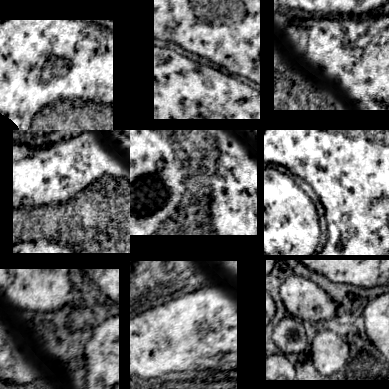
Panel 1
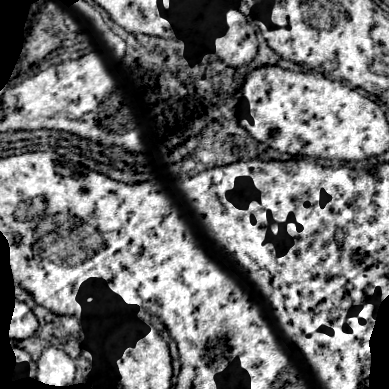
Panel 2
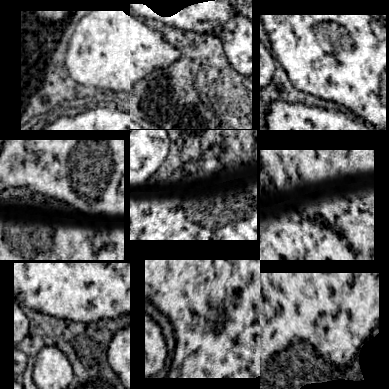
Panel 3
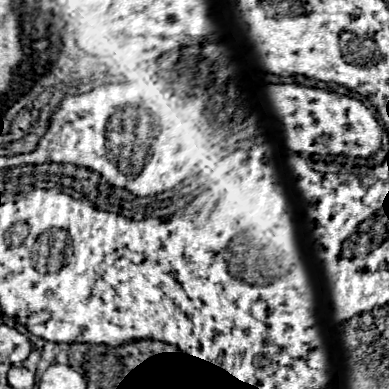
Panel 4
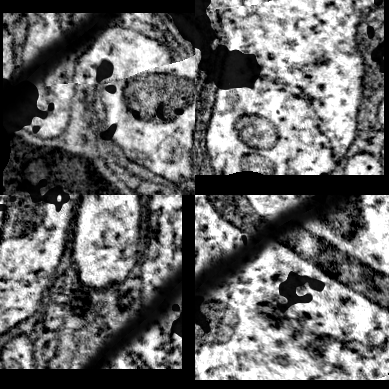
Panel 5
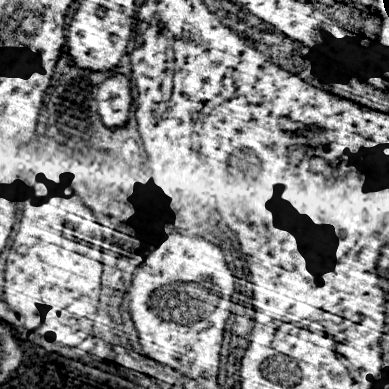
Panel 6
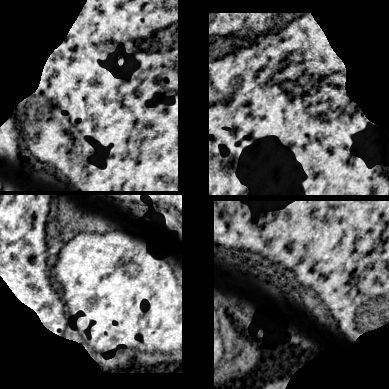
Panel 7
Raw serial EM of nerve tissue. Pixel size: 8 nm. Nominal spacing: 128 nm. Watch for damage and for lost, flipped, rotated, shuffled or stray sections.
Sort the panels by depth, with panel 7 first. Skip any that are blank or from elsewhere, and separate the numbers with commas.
7, 6, 5, 4, 3, 2, 1

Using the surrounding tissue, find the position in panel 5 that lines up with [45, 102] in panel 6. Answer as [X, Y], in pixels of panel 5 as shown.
[49, 293]

